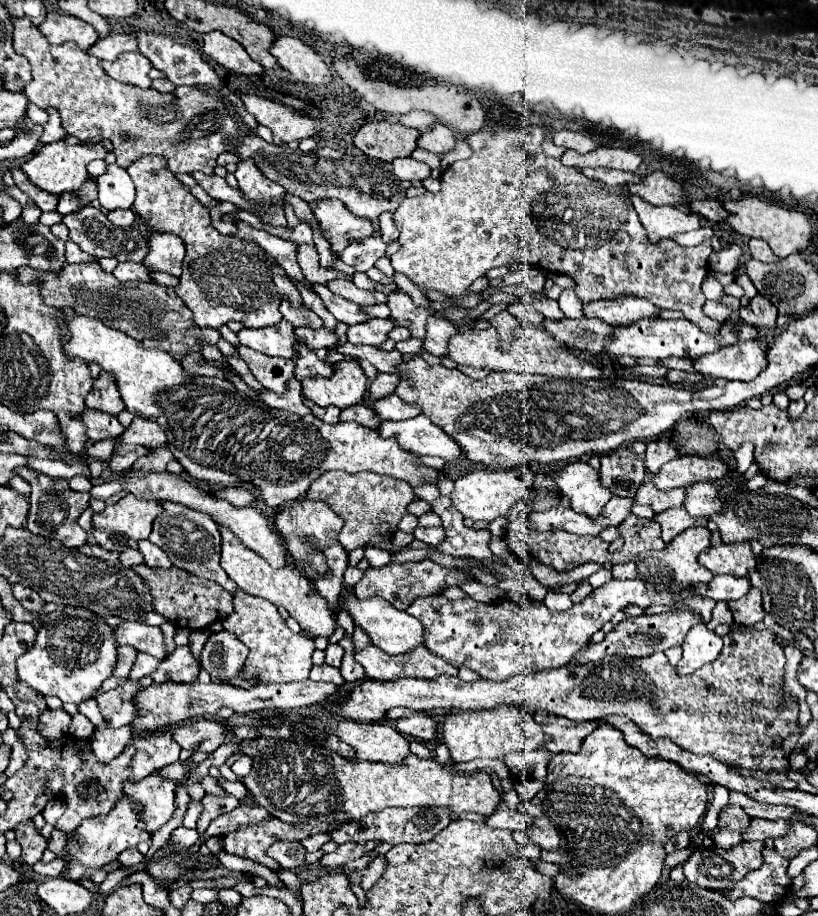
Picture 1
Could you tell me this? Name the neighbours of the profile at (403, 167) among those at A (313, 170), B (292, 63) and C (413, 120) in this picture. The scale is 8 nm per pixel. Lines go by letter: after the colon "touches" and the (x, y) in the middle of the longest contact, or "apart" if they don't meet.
A: touches (394, 173)
B: apart
C: apart

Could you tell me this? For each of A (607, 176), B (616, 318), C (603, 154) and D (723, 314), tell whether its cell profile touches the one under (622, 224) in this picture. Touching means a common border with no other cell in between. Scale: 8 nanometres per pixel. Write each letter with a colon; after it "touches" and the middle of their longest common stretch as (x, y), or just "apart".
A: touches (602, 181)
B: touches (605, 299)
C: touches (569, 166)
D: touches (707, 316)

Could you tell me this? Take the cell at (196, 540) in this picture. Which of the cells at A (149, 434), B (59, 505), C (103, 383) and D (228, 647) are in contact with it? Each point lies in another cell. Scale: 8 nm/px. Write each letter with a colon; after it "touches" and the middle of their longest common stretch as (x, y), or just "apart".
A: apart
B: apart
C: apart
D: apart

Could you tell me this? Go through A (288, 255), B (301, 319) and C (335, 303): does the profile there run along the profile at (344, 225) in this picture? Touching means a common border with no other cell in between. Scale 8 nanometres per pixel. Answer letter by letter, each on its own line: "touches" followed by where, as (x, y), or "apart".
A: apart
B: apart
C: apart

